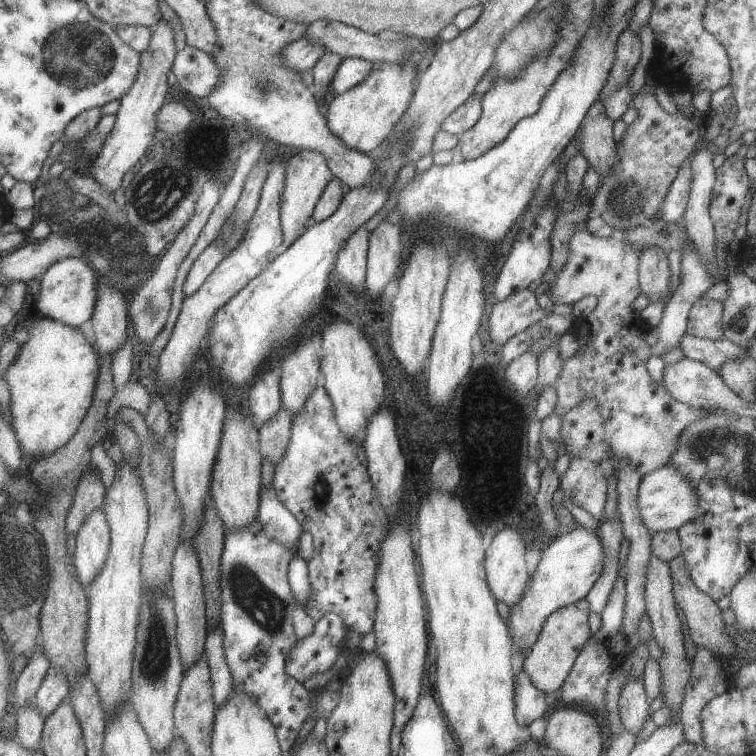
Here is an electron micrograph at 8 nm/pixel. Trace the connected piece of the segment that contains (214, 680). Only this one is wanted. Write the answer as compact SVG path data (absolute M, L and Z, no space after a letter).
M219 623L207 624L206 640L203 655L210 671L212 700L216 707L221 707L234 692L232 679L222 650L222 630Z

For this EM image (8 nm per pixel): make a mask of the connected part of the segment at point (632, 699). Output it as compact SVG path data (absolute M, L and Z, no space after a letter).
M641 679L627 680L623 684L618 700L619 717L624 730L635 738L645 721L652 716L649 712L650 702L647 701Z

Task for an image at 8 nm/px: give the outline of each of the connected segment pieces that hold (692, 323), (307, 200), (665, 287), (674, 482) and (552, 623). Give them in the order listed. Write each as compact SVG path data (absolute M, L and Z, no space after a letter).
M711 296L698 299L689 310L686 334L711 341L722 339L722 302Z
M303 149L284 162L284 182L279 200L283 248L289 247L309 226L315 204L332 178L325 160L317 152Z
M647 244L638 259L638 288L646 294L649 303L663 298L669 292L669 264L667 252L659 246Z
M672 465L653 470L642 478L636 502L641 523L653 534L658 531L676 531L698 514L696 490Z
M583 598L574 604L559 608L547 616L532 648L520 659L521 669L527 674L531 685L536 690L547 694L555 692L563 685L578 653L591 637L588 626L590 614L589 606Z

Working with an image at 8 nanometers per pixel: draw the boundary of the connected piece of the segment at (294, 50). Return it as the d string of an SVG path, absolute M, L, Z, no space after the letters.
M300 37L282 50L282 57L293 71L302 74L311 69L325 52L319 43Z

